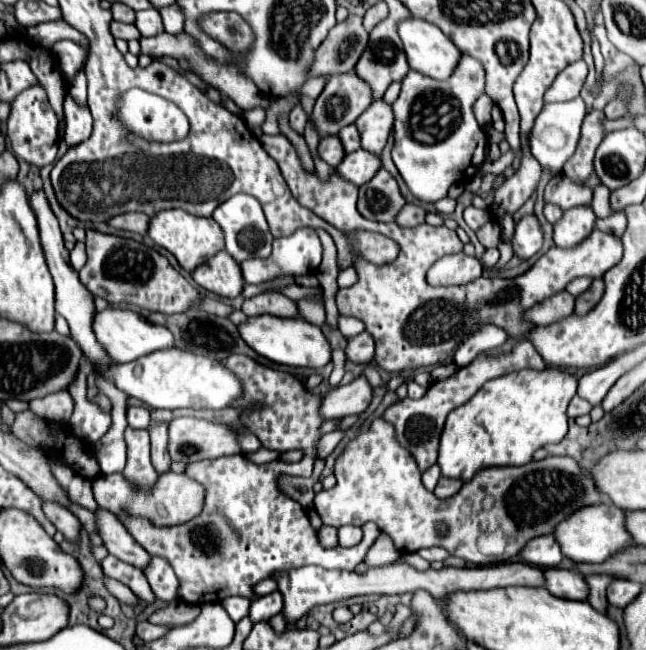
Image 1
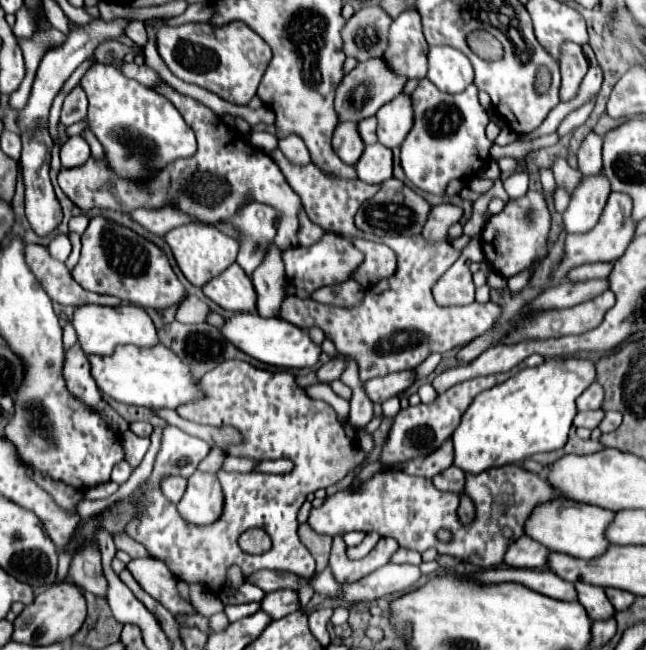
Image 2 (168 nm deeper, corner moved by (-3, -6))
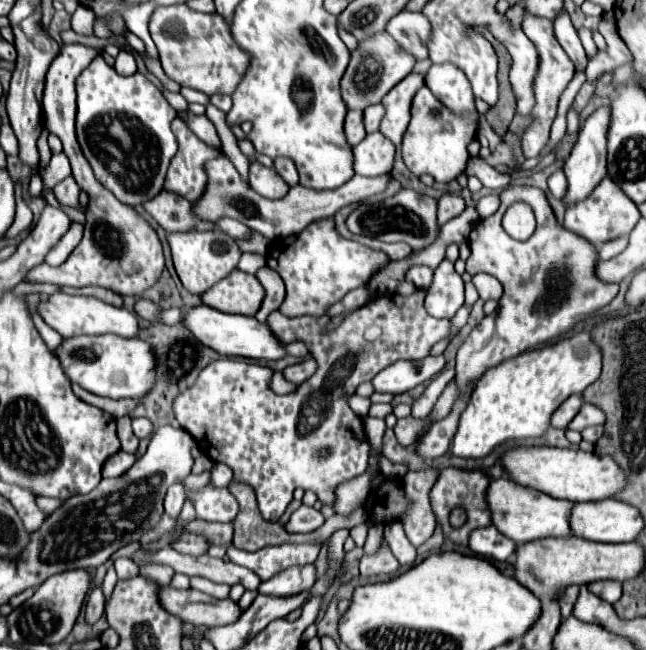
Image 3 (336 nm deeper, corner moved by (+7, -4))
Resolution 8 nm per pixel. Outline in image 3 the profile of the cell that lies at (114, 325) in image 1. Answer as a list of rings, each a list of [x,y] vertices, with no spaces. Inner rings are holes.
[[[52,294],[48,302],[40,302],[38,308],[40,316],[46,320],[48,326],[56,328],[64,338],[72,336],[100,336],[100,334],[118,334],[122,338],[138,336],[138,318],[134,312],[126,308],[110,306],[98,298],[86,296],[68,296],[68,294]]]

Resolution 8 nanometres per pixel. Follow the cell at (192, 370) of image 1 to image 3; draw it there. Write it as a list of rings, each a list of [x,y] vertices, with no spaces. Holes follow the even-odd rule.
[[[74,336],[66,338],[56,352],[66,376],[84,390],[104,398],[142,398],[156,384],[156,358],[148,342],[140,338],[104,336]]]

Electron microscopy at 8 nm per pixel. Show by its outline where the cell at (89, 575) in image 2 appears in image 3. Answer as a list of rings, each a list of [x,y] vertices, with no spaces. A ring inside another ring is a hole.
[[[90,572],[90,574],[92,574],[92,590],[90,590],[90,596],[86,602],[86,620],[92,624],[104,614],[104,592],[102,592],[102,586],[96,586],[94,572]]]

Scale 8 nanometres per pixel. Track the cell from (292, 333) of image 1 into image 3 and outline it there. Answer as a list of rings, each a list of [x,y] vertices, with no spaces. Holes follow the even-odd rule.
[[[200,304],[198,308],[192,308],[184,316],[184,326],[192,330],[192,334],[202,342],[208,344],[208,348],[220,352],[222,356],[242,356],[242,358],[254,358],[254,360],[282,360],[288,356],[286,344],[282,344],[268,324],[258,322],[252,316],[240,316],[240,314],[224,314],[220,310],[212,310],[206,304]]]

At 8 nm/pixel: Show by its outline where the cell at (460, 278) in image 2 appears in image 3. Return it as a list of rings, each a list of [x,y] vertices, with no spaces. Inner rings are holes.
[[[448,258],[436,268],[424,304],[434,318],[452,318],[464,304],[464,282]]]

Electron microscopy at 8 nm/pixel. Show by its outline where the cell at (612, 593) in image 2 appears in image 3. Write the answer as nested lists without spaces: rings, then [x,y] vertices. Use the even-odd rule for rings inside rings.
[[[600,580],[600,582],[596,582],[596,584],[590,584],[588,590],[590,590],[592,594],[600,596],[602,600],[610,602],[610,604],[618,602],[620,596],[622,596],[622,584],[616,584],[614,580],[608,580],[608,582],[606,582],[606,580]]]

